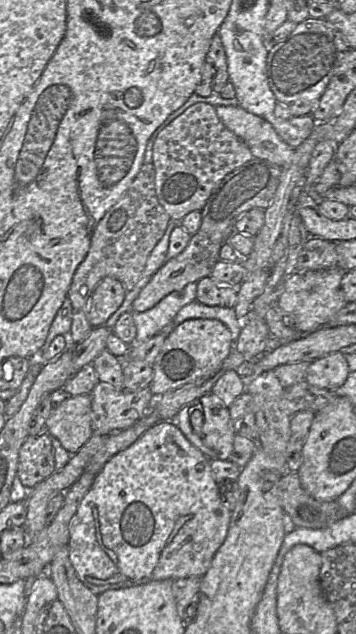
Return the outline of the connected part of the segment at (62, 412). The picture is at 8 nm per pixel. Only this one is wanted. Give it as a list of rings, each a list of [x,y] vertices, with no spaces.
[[[91,394],[69,396],[52,408],[46,431],[74,455],[93,435],[91,410]]]

